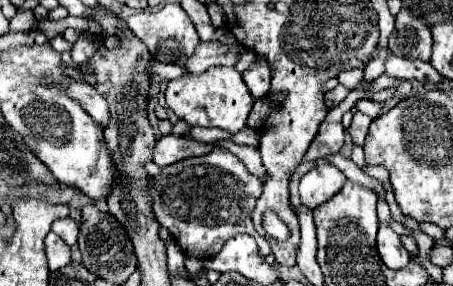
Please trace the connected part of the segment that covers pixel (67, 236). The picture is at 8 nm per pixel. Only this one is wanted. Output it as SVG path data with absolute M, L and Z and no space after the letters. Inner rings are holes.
M63 218L63 220L55 220L51 230L61 236L65 240L65 244L73 246L77 242L77 234L79 234L79 226L73 222L73 218Z

